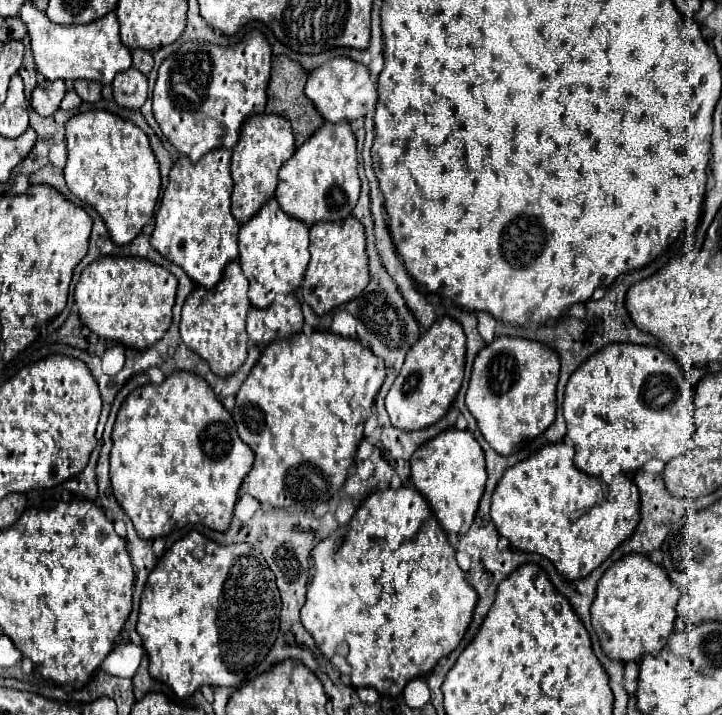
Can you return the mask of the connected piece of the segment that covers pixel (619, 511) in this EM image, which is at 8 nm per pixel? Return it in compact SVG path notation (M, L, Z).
M558 441L544 445L506 471L492 497L492 521L514 549L550 559L568 579L584 579L626 541L640 521L640 493L628 475L610 481L590 477L574 467L574 445Z

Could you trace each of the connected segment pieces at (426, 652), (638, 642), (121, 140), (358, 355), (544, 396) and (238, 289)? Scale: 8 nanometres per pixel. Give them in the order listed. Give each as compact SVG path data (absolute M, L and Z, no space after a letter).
M412 487L378 489L362 501L348 525L338 527L312 549L308 597L300 617L322 657L346 675L354 689L370 687L380 695L396 697L408 681L426 677L442 657L458 647L472 621L476 599L426 499Z
M632 553L616 561L602 575L592 603L592 627L596 629L604 655L628 663L662 651L674 627L678 597L678 587L666 577L664 569L646 555Z
M92 109L74 115L66 123L68 163L64 177L68 189L90 203L104 219L114 245L128 245L154 215L160 195L160 173L146 133L134 123L104 111Z
M314 331L310 337L306 337L304 333L296 333L296 335L290 337L290 339L282 339L282 341L270 343L270 345L264 349L262 357L258 359L258 363L254 365L254 369L250 371L250 377L244 381L244 385L242 385L240 391L236 393L236 407L234 407L234 411L232 411L234 421L236 421L238 435L242 437L242 441L244 441L244 443L254 451L254 455L256 455L254 467L252 467L252 471L246 475L246 479L244 479L244 483L242 483L242 493L248 493L248 495L252 495L254 499L258 499L260 503L268 503L268 505L278 507L278 509L292 509L292 507L296 507L296 509L302 509L302 511L310 511L310 509L314 509L318 503L336 497L338 491L342 489L346 477L348 477L348 471L350 471L352 463L354 463L356 447L358 447L360 441L364 439L364 423L366 423L366 419L372 415L374 397L376 397L376 391L382 387L382 381L384 381L384 365L382 365L382 359L380 359L380 357L374 357L374 353L370 353L370 349L364 349L358 339L348 339L348 337L334 335L334 333Z
M496 337L476 355L466 391L466 407L492 449L510 455L518 443L538 437L554 423L558 373L558 353L538 341Z
M234 261L226 267L224 277L218 285L214 285L212 289L196 287L194 293L190 293L182 307L180 337L192 351L196 351L202 359L208 361L210 369L216 375L220 377L234 375L246 361L248 337L244 331L244 323L248 311L250 311L248 279L242 273L240 263Z

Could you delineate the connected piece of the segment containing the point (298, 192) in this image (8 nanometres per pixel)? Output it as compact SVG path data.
M324 123L314 137L310 137L290 161L280 169L280 181L276 189L276 201L280 207L294 219L300 219L308 227L320 221L338 221L352 213L360 195L360 177L358 177L358 161L356 161L356 137L348 123Z

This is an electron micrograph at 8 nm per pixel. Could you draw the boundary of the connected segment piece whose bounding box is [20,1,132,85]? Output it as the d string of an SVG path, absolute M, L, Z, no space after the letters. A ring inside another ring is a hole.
M26 1L20 9L20 19L28 25L28 35L32 39L32 53L38 73L56 73L44 77L48 81L56 79L90 79L102 85L110 85L114 77L132 67L132 53L120 41L120 25L116 13L108 13L88 25L56 25L42 11ZM62 73L76 73L76 77L62 77Z

